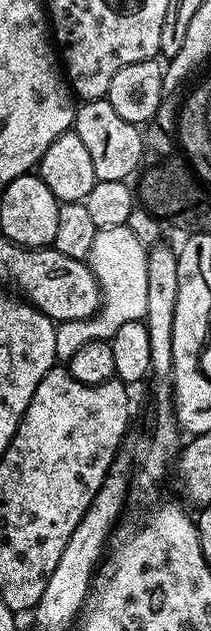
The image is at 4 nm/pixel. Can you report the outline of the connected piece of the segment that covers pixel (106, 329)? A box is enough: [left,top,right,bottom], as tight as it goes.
[56,225,148,362]

